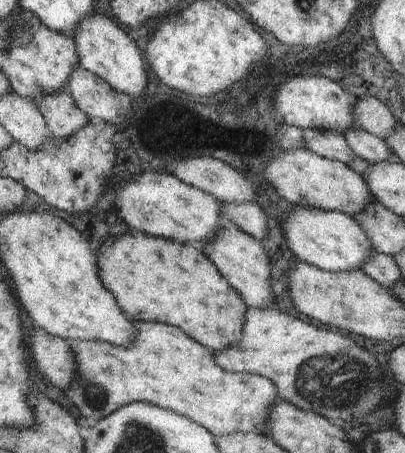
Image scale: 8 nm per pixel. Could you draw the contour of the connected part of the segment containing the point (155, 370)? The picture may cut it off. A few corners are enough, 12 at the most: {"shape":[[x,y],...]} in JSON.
{"shape":[[177,327],[69,341],[61,390],[94,422],[144,401],[217,437],[267,435],[283,400]]}

